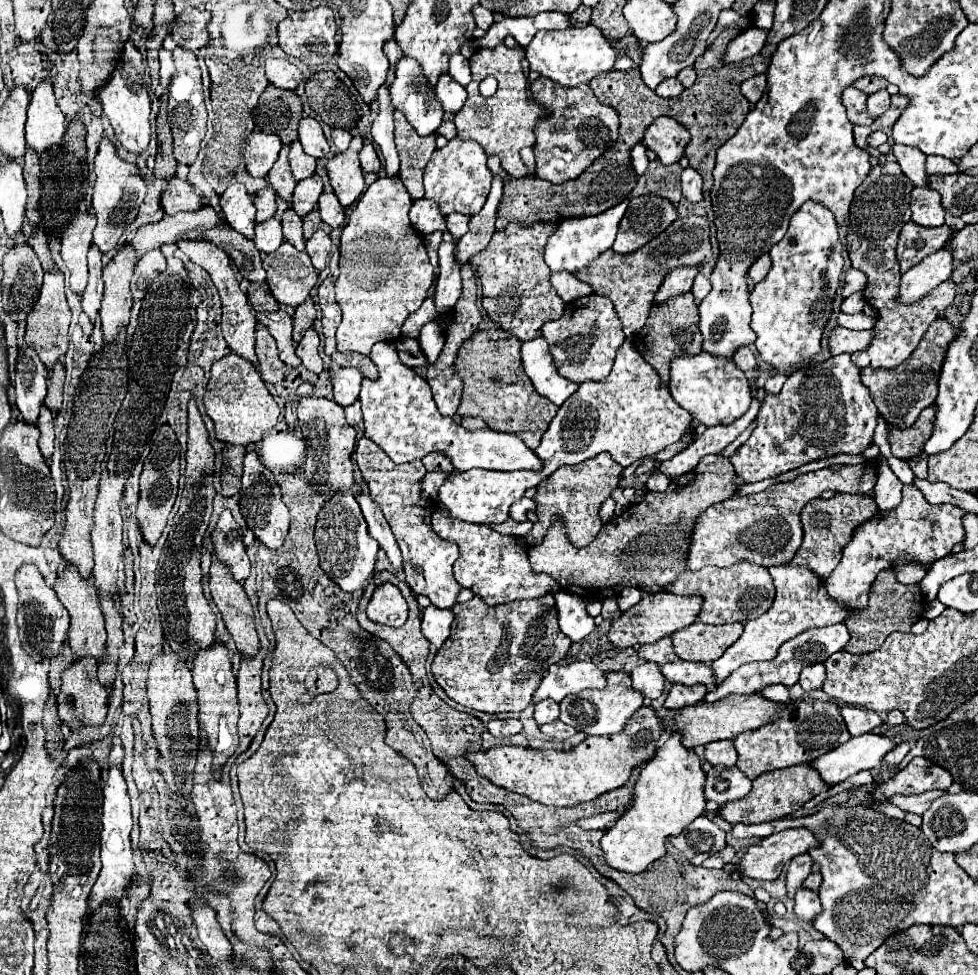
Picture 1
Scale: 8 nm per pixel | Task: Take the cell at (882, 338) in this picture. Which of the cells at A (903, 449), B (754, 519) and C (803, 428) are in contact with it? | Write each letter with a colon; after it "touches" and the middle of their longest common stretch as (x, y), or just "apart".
A: apart
B: apart
C: touches (853, 362)

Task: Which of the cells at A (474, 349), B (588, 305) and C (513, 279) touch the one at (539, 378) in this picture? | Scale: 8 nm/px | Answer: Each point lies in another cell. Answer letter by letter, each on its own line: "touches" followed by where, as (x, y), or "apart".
A: touches (530, 379)
B: touches (554, 363)
C: touches (531, 338)

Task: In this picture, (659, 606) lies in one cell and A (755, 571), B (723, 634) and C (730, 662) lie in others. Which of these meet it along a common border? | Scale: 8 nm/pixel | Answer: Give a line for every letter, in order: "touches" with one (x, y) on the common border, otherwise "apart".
A: touches (689, 594)
B: touches (684, 627)
C: apart

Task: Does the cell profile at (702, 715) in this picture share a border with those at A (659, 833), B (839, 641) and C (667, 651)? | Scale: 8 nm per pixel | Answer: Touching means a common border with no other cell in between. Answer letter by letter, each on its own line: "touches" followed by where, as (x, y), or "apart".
A: touches (682, 739)
B: touches (730, 694)
C: apart

